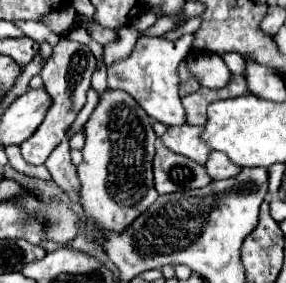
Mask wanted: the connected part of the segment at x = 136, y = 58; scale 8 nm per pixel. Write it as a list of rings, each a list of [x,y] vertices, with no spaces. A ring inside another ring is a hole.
[[[183,34],[179,40],[167,40],[167,38],[139,38],[131,56],[119,64],[113,64],[107,68],[107,82],[113,90],[123,90],[131,94],[137,104],[157,122],[163,122],[165,126],[183,126],[185,122],[185,110],[179,96],[179,76],[177,66],[179,62],[189,54],[193,46],[195,34]]]

